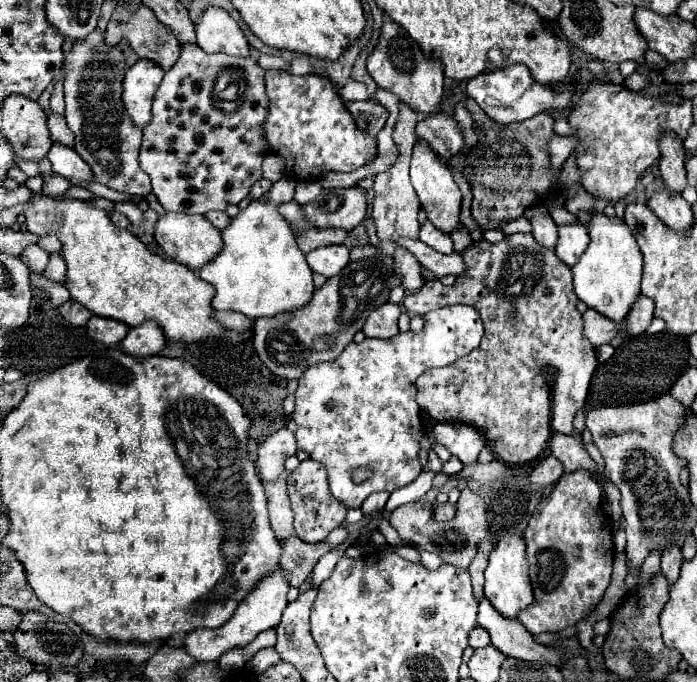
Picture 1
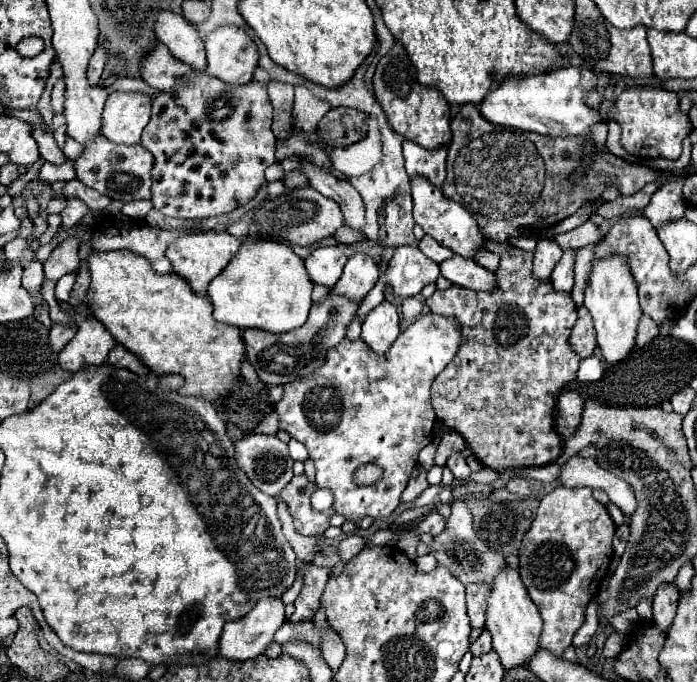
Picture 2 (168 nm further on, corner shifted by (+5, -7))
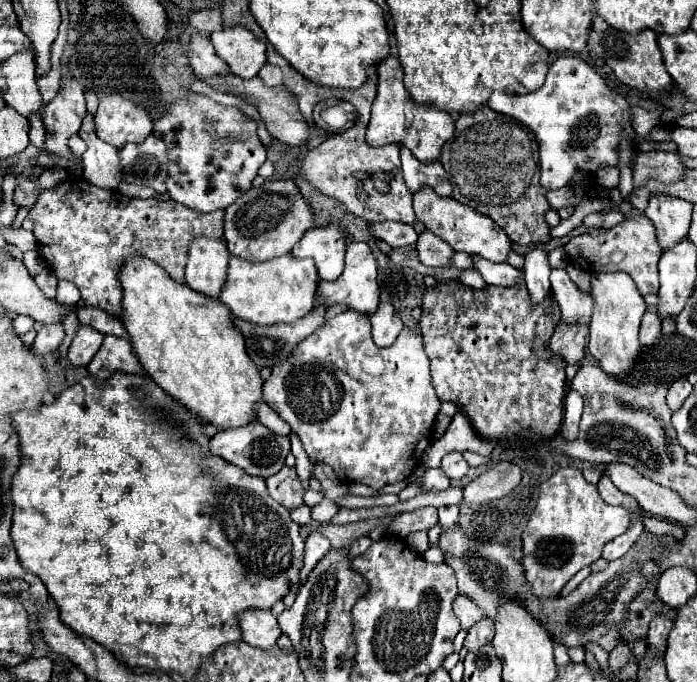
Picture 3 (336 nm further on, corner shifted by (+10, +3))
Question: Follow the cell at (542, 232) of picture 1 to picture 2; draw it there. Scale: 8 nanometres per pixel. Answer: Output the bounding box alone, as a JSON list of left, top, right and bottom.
[532,237,562,279]

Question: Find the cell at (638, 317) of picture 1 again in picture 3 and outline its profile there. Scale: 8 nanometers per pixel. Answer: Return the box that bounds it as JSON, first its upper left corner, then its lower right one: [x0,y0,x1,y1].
[639,311,661,347]

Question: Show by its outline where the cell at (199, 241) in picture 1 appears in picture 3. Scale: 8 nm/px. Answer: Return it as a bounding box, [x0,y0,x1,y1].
[185,237,229,297]

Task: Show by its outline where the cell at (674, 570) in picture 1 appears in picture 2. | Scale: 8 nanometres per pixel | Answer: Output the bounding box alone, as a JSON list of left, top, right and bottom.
[652,585,680,633]

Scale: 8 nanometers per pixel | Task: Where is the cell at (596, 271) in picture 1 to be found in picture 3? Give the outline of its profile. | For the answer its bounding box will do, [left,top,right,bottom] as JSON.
[587,271,647,377]

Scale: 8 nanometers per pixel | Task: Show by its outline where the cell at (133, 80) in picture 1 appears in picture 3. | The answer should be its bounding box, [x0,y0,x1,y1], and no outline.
[95,93,153,147]

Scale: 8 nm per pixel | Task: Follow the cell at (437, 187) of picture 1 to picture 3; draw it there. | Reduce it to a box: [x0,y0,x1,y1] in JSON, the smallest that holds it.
[413,189,511,261]

